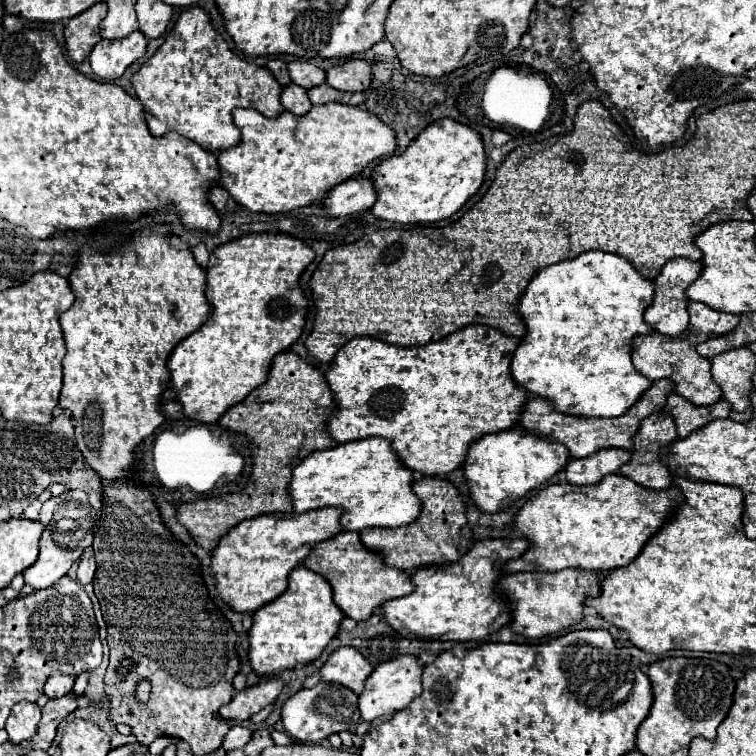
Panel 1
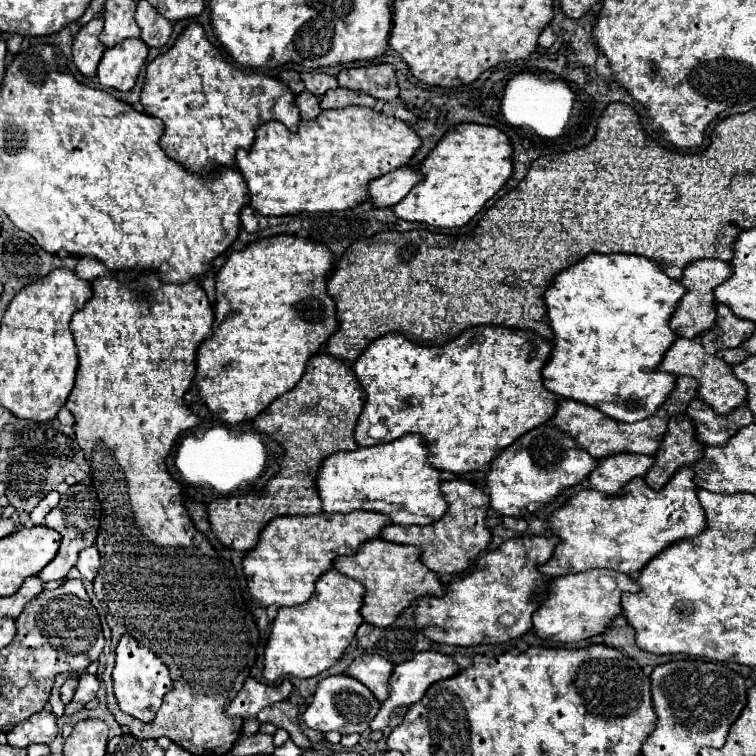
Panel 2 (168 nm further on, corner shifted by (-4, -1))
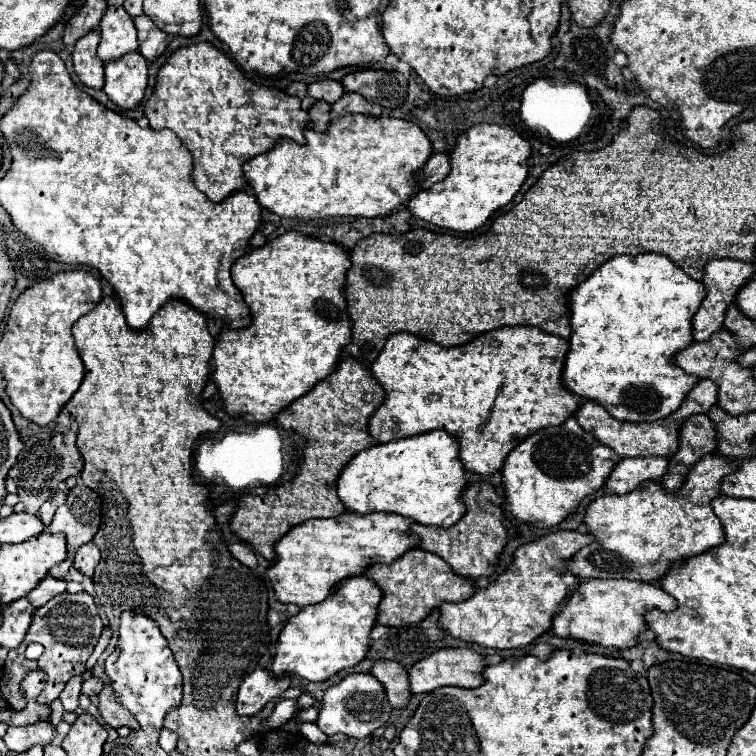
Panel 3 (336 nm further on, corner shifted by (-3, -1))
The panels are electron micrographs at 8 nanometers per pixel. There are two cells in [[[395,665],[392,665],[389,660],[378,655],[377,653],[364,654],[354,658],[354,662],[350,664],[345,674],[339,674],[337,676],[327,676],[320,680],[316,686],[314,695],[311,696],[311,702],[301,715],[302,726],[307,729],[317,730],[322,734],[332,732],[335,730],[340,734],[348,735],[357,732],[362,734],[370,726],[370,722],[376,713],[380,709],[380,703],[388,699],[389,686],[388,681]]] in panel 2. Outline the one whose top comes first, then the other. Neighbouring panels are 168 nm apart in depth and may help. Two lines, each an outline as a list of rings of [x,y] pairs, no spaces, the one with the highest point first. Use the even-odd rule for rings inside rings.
[[[377,653],[364,654],[354,658],[345,672],[345,676],[351,676],[358,682],[366,685],[366,688],[374,694],[378,702],[388,699],[388,681],[395,665]]]
[[[339,674],[327,676],[320,680],[316,686],[311,702],[301,715],[302,726],[317,730],[322,734],[335,730],[340,734],[348,735],[357,732],[362,734],[370,726],[370,722],[380,709],[380,703],[366,685],[358,682],[351,676]]]

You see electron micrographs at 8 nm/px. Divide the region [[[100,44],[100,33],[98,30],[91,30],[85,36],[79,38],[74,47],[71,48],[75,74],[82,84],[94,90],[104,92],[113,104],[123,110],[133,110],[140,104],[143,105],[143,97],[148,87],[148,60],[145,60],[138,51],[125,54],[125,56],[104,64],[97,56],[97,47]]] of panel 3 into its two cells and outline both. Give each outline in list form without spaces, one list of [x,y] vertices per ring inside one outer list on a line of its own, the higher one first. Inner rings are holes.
[[[91,30],[79,38],[71,48],[75,74],[82,84],[102,92],[105,84],[104,62],[97,56],[97,47],[100,44],[100,33]]]
[[[138,51],[104,64],[105,84],[102,92],[123,110],[133,110],[140,104],[148,87],[148,60]]]

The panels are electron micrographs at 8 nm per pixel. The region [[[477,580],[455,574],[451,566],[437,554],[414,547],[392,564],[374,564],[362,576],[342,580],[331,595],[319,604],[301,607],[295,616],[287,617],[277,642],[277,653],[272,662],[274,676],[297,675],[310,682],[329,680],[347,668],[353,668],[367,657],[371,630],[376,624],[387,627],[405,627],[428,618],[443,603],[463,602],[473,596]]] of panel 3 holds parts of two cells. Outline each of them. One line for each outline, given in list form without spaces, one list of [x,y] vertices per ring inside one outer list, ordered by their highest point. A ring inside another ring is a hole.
[[[414,547],[392,564],[374,564],[364,575],[383,589],[378,607],[378,624],[387,627],[405,627],[428,618],[443,603],[463,602],[473,596],[477,580],[455,574],[451,566],[437,554]]]
[[[353,576],[342,580],[323,602],[301,607],[297,615],[287,617],[271,666],[274,676],[297,675],[301,680],[323,682],[360,664],[370,650],[369,634],[378,624],[382,594],[383,589],[371,578]]]

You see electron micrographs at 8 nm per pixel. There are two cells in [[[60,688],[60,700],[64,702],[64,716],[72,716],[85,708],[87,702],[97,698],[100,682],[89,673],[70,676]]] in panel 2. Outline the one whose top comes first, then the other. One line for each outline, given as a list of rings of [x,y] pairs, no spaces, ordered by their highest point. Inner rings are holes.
[[[85,673],[80,677],[79,684],[76,688],[76,693],[72,697],[71,702],[64,706],[64,716],[72,716],[76,712],[85,708],[87,702],[95,700],[97,698],[98,688],[100,688],[100,682],[98,678],[89,673]]]
[[[73,675],[65,680],[60,688],[60,700],[64,702],[64,704],[68,704],[71,702],[74,693],[76,693],[77,685],[79,684],[80,677]]]

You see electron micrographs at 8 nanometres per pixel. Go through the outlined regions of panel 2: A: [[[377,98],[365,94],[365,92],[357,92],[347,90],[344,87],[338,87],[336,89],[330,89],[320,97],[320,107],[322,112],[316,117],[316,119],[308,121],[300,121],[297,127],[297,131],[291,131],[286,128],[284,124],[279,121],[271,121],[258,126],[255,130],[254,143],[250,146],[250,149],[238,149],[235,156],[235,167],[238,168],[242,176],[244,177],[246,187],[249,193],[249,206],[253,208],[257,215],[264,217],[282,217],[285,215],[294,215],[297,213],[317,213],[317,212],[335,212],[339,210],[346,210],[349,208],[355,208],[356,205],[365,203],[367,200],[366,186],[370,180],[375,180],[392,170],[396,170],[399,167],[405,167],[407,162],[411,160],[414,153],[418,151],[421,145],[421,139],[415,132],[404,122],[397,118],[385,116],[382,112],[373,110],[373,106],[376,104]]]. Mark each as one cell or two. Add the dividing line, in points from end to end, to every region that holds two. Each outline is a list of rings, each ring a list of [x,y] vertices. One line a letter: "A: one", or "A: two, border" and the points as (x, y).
A: two, border (372, 108), (364, 105), (348, 105), (341, 108), (322, 110)

